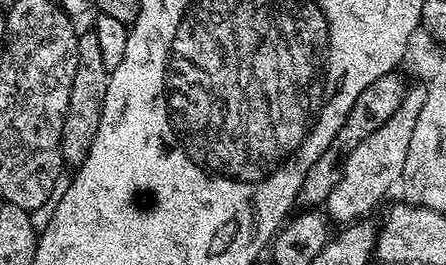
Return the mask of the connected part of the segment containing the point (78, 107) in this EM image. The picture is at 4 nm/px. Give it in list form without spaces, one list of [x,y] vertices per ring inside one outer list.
[[[78,33],[78,62],[76,63],[76,75],[72,75],[72,95],[68,95],[68,111],[64,115],[64,127],[60,147],[62,159],[67,166],[77,167],[88,159],[88,151],[92,151],[92,139],[96,139],[96,131],[100,131],[100,119],[104,115],[104,99],[108,95],[108,83],[110,82],[110,69],[105,61],[106,53],[102,50],[102,41],[94,33]]]

